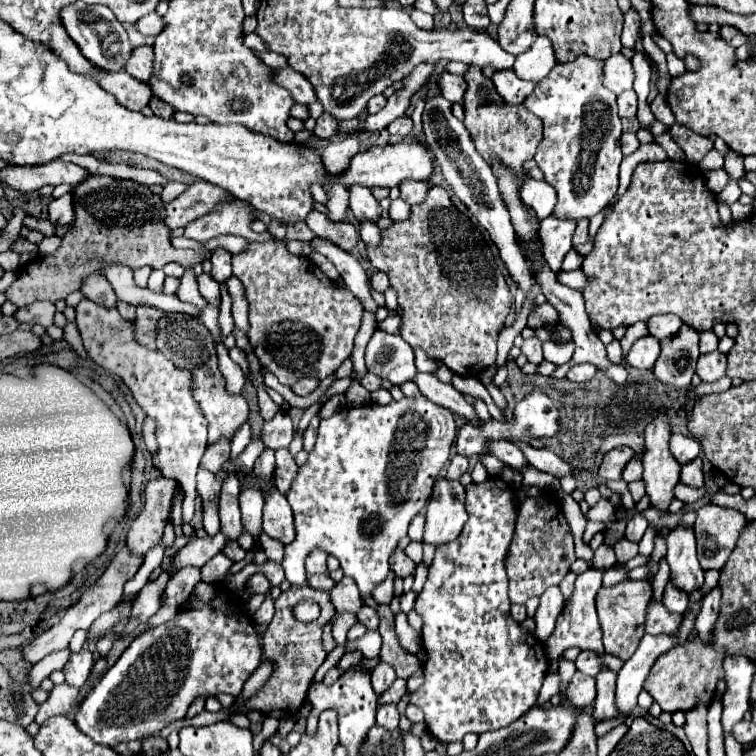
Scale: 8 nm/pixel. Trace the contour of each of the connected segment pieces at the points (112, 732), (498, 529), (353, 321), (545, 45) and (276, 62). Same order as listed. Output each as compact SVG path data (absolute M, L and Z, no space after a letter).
M218 587L214 601L200 603L194 597L188 597L186 603L190 605L190 609L178 611L172 621L148 629L138 639L134 639L132 645L116 661L116 665L108 669L108 673L82 699L74 715L74 723L94 743L116 747L122 741L136 741L146 735L154 735L162 727L184 719L190 703L198 695L210 697L218 693L230 693L232 697L238 697L246 679L258 669L262 661L260 639L256 637L252 623L244 617L240 609L240 599L236 595L230 595L226 589Z
M498 477L486 479L480 485L470 483L466 487L466 511L468 521L460 539L454 539L448 547L436 549L428 581L418 593L414 607L424 621L422 645L426 661L424 683L412 693L410 703L424 711L428 731L440 743L462 741L466 733L482 735L486 731L496 731L526 715L538 703L538 693L550 665L544 645L532 633L524 633L510 615L506 555L516 519L514 489Z
M248 241L248 247L232 257L234 275L244 285L244 295L248 301L248 337L254 353L268 371L272 371L280 383L292 385L302 377L326 379L332 375L344 359L350 357L354 347L354 337L360 329L364 307L346 287L334 285L312 261L306 257L292 255L284 241Z
M538 37L536 43L526 53L516 57L516 63L512 69L518 77L538 83L540 79L544 79L552 71L554 65L556 65L556 57L554 57L550 39Z
M256 51L256 55L258 55L258 59L264 61L268 67L286 67L286 65L288 65L288 63L284 63L282 55L276 55L276 53L272 53L272 51Z

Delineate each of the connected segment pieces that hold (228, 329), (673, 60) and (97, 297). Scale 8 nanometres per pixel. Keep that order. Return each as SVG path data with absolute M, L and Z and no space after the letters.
M226 285L220 289L221 303L219 306L219 326L222 330L222 338L225 339L233 330L234 322L232 322L230 295L226 291Z
M674 52L666 55L666 61L669 73L672 77L680 76L686 71L684 62L680 59L677 59Z
M92 275L92 279L86 279L86 281L84 281L84 287L82 287L82 293L84 293L90 301L94 301L94 303L98 303L98 305L102 305L102 307L114 309L116 303L118 303L112 285L108 283L106 277L100 277L100 275Z

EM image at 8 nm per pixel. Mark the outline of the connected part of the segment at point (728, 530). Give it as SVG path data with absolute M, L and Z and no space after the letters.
M704 505L698 511L694 529L698 539L698 561L704 571L720 571L736 547L746 517L734 509Z

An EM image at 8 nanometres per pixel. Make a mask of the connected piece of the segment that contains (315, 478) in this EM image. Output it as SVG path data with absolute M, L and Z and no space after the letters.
M422 395L402 397L388 405L368 403L350 407L334 413L330 419L322 419L316 445L286 493L296 527L296 539L284 547L282 567L286 579L292 585L306 585L304 559L312 549L322 549L339 560L344 575L356 581L360 593L372 593L372 589L386 579L390 571L388 559L406 535L410 521L428 503L434 481L450 457L456 431L454 413Z

